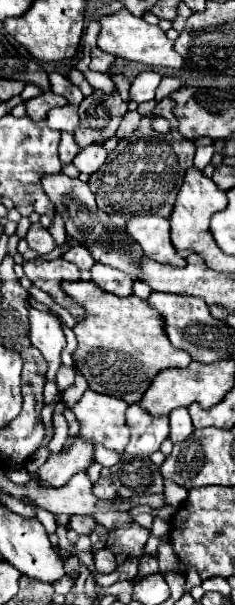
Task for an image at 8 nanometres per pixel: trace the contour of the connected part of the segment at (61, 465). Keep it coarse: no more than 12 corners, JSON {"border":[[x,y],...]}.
{"border":[[76,437],[70,449],[50,455],[36,471],[62,487],[92,461],[92,443]]}

